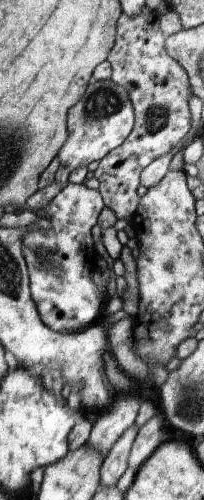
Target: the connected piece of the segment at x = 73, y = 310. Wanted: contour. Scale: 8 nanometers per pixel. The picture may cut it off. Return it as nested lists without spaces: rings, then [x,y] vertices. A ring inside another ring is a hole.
[[[68,183],[60,193],[43,209],[46,210],[46,220],[51,220],[52,229],[30,232],[23,238],[22,252],[29,272],[29,287],[32,300],[36,303],[42,322],[54,332],[76,332],[90,324],[94,324],[103,315],[103,296],[92,280],[92,271],[96,266],[97,252],[92,240],[92,226],[97,224],[100,211],[105,207],[102,193],[99,189],[90,189],[84,183]]]

